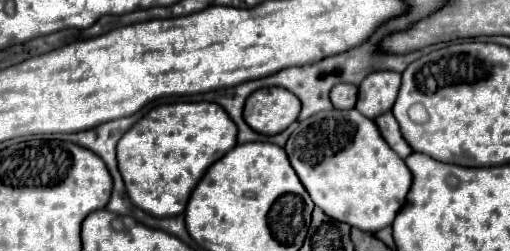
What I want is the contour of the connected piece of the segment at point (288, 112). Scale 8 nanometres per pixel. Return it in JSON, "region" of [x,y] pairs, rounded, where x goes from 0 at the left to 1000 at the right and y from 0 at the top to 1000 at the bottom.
{"region":[[[553,347],[498,363],[478,418],[478,482],[514,538],[545,538],[569,506],[588,450],[588,394]]]}

